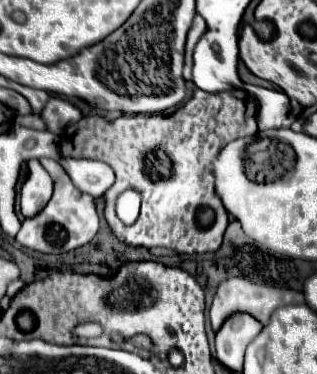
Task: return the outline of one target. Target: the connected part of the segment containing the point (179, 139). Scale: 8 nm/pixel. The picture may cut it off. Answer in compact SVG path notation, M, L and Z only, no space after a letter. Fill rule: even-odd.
M196 90L194 96L170 116L124 114L114 122L106 122L100 116L86 116L66 128L60 150L62 156L96 158L112 166L116 182L104 194L104 216L120 242L146 248L162 246L178 254L204 254L220 248L228 226L228 212L210 186L212 160L230 140L256 132L256 118L248 116L246 92L208 94ZM162 152L172 162L162 162ZM126 188L142 194L140 218L132 226L124 226L115 212L116 196Z

